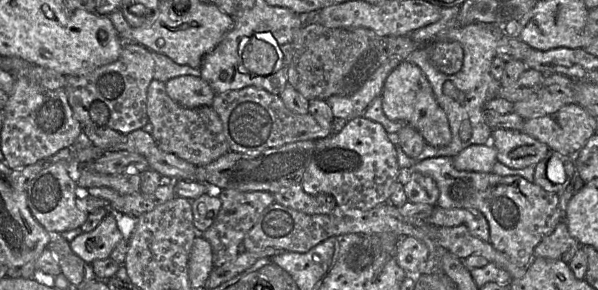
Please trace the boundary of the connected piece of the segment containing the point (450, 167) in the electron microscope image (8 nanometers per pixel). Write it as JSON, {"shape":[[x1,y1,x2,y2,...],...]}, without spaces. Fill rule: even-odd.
{"shape":[[440,156,428,158,418,162,403,172,419,172,434,179,439,190,437,206,444,209,464,208,477,210,486,218,489,225,489,242,493,247,504,253,518,266,528,266,534,258,534,248,548,235,562,220,558,207,558,195,545,191,540,186,529,182,520,176,500,176,494,173,460,171,454,167,453,158]]}

